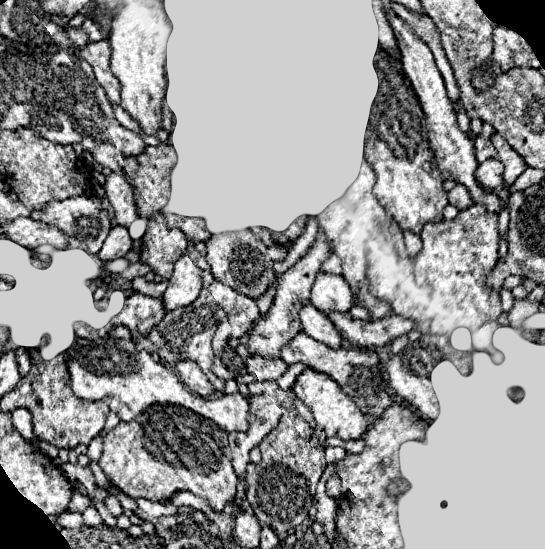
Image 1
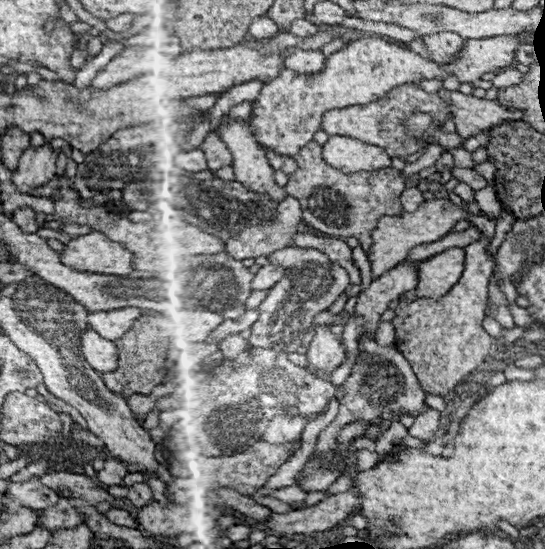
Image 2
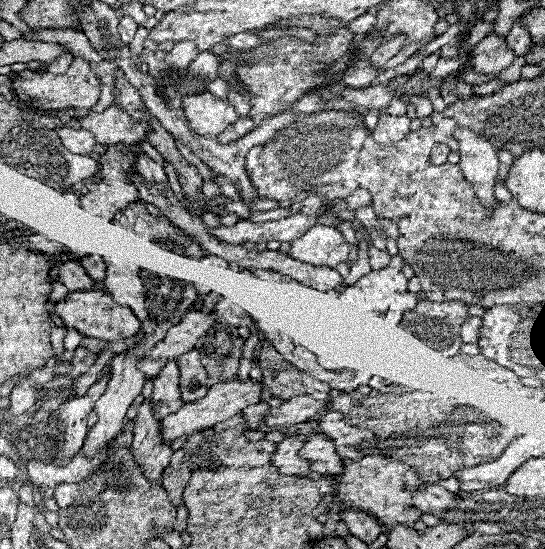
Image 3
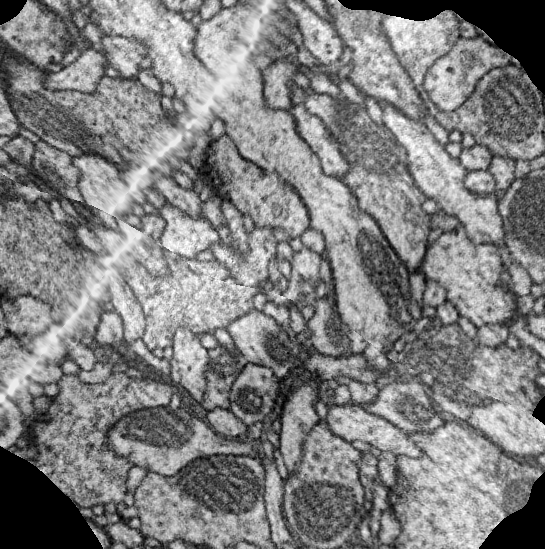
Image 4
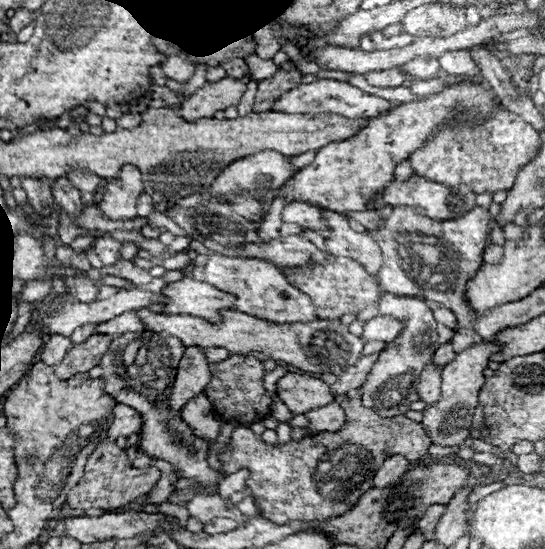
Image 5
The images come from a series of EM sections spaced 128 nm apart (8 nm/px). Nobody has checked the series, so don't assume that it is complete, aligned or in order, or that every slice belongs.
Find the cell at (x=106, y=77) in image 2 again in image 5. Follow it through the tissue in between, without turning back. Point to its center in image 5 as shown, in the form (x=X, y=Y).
(x=227, y=93)

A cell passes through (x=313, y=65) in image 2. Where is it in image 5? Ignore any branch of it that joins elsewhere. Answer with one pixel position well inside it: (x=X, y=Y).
(x=326, y=96)

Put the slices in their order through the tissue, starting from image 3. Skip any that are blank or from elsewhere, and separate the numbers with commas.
3, 4, 1, 5, 2

